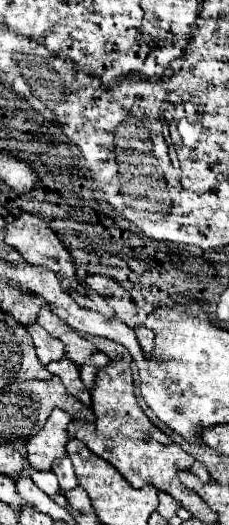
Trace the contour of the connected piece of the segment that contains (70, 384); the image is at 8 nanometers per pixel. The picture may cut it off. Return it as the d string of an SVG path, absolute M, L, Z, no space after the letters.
M64 358L62 362L50 362L50 366L46 366L52 374L60 376L66 390L76 396L82 404L86 406L92 406L92 398L90 398L90 392L88 388L84 386L84 382L80 380L80 372L78 372L78 366L74 362L70 362L68 358Z

